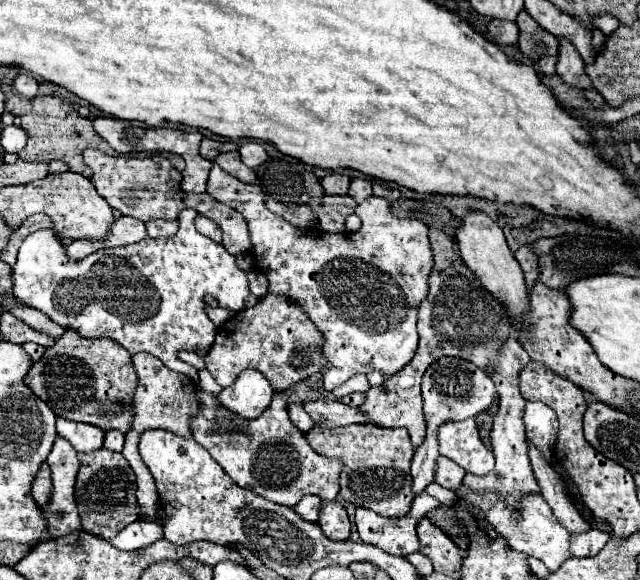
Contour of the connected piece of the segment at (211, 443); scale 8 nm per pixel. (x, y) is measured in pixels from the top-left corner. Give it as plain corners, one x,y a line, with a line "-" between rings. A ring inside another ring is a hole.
197,387
199,415
191,419
193,439
211,453
239,487
251,489
273,503
295,507
305,495
319,495
325,501
333,501
339,495
339,473
343,463
315,453
307,443
305,433
291,423
287,415
287,397
293,391
293,387
275,391
269,409
261,417
239,419
219,403
219,397
207,395
207,391
-
239,429
251,429
251,433

